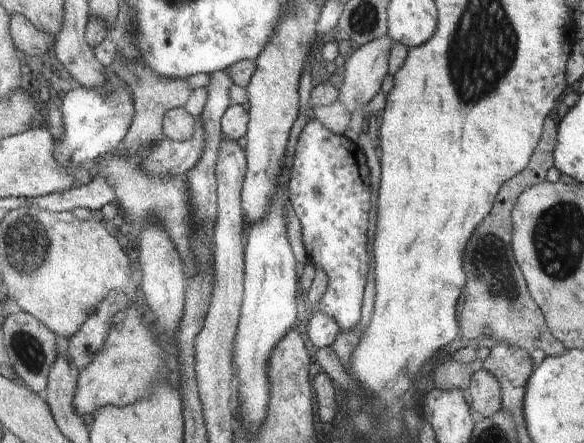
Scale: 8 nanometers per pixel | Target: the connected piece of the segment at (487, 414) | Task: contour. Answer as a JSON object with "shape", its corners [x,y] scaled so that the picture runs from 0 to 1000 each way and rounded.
{"shape":[[[825,831],[810,840],[800,889],[817,946],[839,944],[858,921],[853,858]]]}

